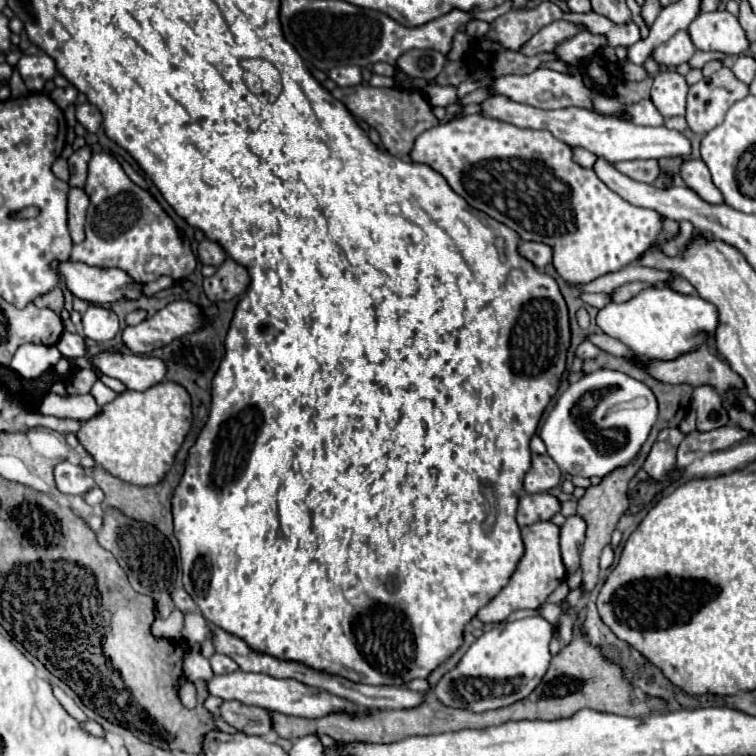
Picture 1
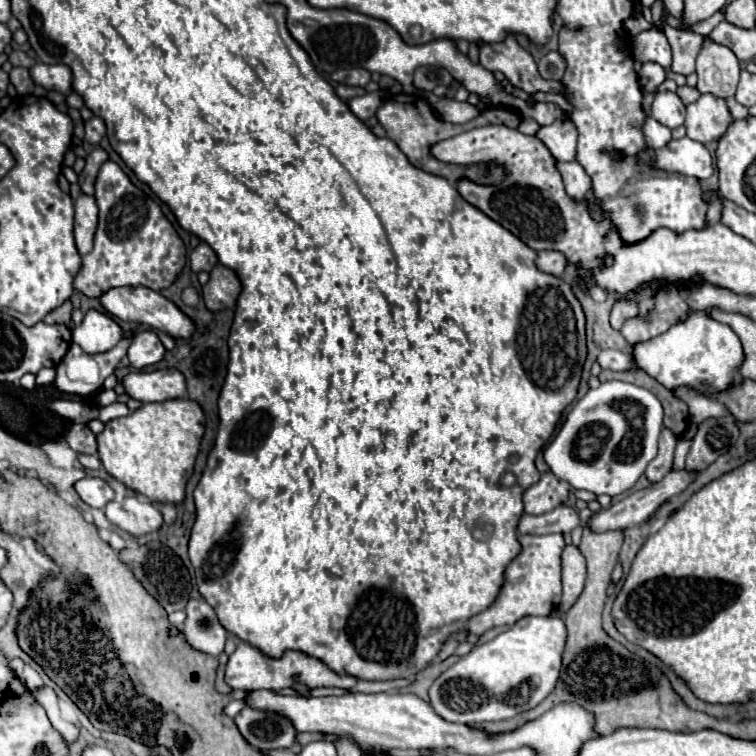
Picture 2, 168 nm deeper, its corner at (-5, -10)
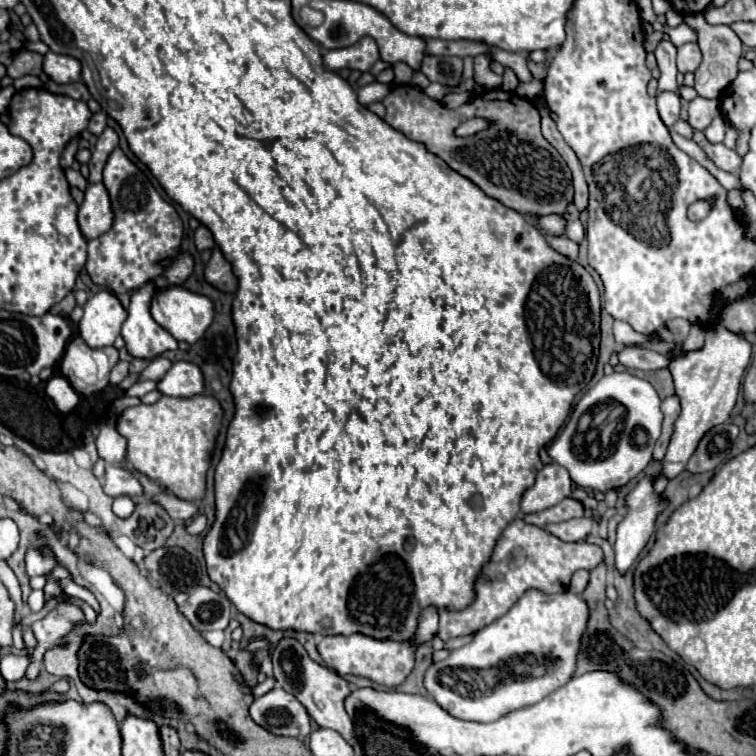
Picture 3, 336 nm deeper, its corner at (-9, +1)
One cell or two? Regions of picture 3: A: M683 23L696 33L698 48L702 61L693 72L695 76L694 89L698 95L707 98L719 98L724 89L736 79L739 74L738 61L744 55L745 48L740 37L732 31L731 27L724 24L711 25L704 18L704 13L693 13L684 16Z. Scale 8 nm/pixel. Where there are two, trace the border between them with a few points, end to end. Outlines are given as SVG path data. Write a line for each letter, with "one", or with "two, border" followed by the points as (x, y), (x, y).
A: one

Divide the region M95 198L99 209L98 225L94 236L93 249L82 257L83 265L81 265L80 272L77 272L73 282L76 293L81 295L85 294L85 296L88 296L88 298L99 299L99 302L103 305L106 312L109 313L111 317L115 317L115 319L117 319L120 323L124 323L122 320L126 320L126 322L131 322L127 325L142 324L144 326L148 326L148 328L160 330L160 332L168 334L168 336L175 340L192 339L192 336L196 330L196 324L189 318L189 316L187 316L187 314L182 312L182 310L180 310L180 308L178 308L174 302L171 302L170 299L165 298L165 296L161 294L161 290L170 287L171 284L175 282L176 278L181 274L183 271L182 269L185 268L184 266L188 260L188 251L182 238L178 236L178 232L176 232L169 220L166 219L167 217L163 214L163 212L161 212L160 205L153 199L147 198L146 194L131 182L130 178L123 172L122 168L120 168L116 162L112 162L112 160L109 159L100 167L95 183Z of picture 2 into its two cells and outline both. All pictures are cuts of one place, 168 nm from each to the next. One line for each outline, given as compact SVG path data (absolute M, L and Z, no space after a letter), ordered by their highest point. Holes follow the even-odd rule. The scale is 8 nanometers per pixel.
M104 162L95 183L99 209L93 249L84 257L73 282L78 294L88 298L103 296L111 288L144 286L161 291L171 286L188 260L182 238L161 212L160 205L135 186L116 162Z
M144 286L137 288L119 287L111 288L100 296L99 302L103 305L106 312L115 317L120 323L131 322L127 325L144 325L154 330L160 330L168 334L172 339L189 340L192 339L196 330L196 324L176 306L170 299L165 298L161 291L150 290Z

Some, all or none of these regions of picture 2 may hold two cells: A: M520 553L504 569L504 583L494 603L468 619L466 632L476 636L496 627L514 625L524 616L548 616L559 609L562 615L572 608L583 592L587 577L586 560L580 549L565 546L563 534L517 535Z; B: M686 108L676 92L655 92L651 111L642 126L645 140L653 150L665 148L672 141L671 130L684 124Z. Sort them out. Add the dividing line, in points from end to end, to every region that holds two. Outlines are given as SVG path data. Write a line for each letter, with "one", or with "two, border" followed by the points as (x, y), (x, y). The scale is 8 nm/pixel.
A: two, border (565, 546), (560, 556), (562, 594), (558, 604), (559, 608)
B: two, border (648, 115), (659, 121), (670, 130)

